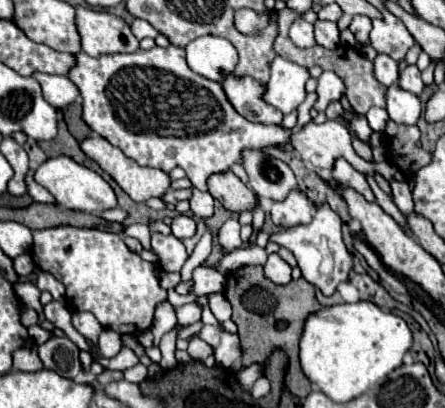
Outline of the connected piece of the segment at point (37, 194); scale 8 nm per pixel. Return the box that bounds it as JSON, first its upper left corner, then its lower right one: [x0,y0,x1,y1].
[26,169,56,203]

